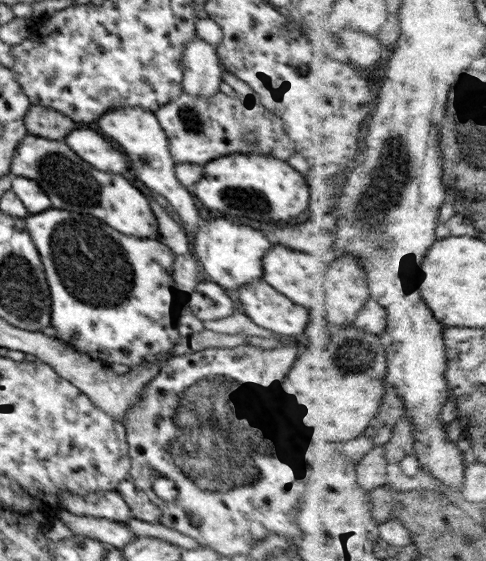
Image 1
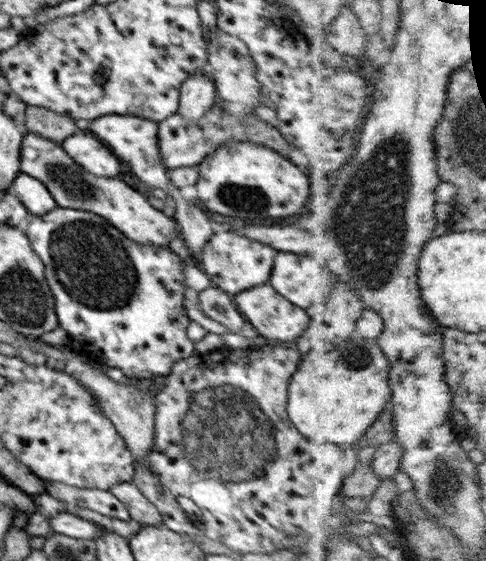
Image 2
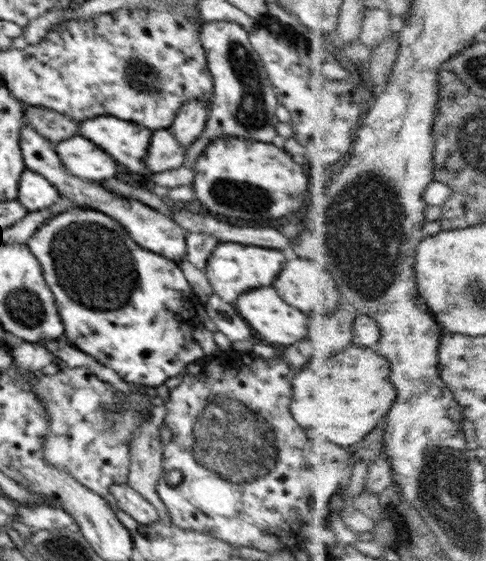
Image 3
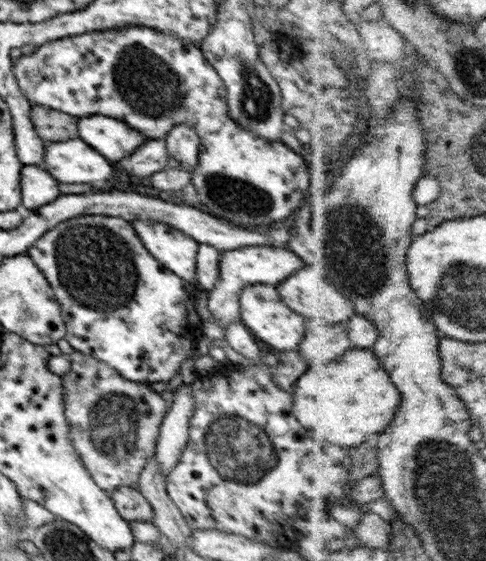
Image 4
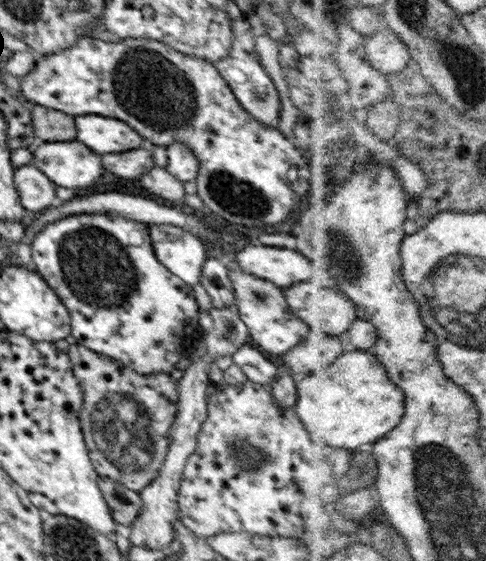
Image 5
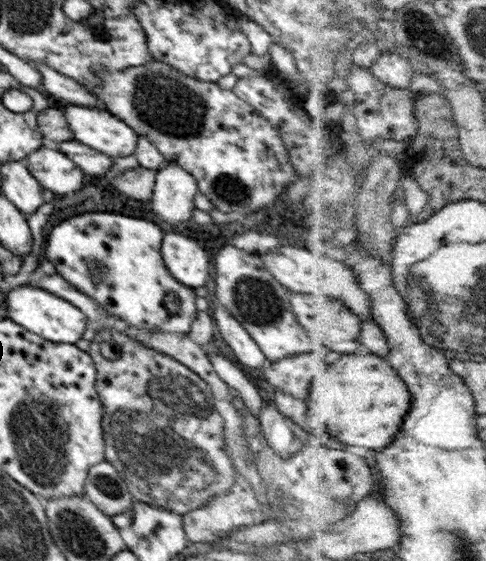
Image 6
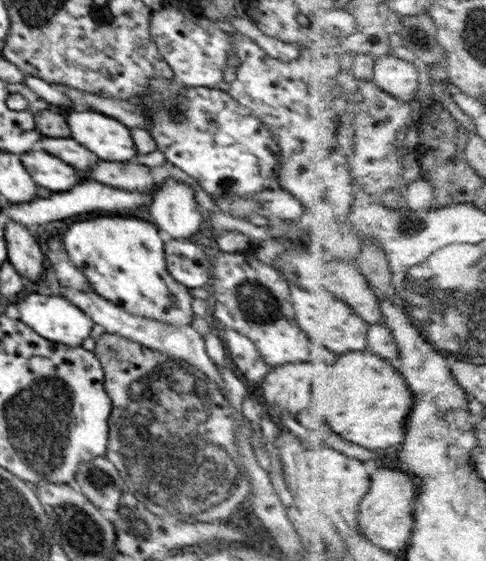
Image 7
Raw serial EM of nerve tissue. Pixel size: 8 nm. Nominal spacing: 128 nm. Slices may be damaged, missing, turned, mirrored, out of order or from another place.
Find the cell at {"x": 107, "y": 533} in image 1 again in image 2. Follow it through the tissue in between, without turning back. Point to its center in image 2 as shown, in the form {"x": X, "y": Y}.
{"x": 66, "y": 523}

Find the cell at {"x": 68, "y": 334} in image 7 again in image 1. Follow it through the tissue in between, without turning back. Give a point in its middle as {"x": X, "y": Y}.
{"x": 10, "y": 277}

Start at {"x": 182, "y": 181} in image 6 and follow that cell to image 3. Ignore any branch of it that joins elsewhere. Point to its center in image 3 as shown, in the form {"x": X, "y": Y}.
{"x": 192, "y": 120}

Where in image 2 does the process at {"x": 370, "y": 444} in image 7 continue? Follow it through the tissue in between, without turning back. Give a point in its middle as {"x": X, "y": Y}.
{"x": 336, "y": 396}

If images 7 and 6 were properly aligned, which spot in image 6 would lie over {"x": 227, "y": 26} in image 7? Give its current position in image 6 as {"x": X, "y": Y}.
{"x": 227, "y": 26}

